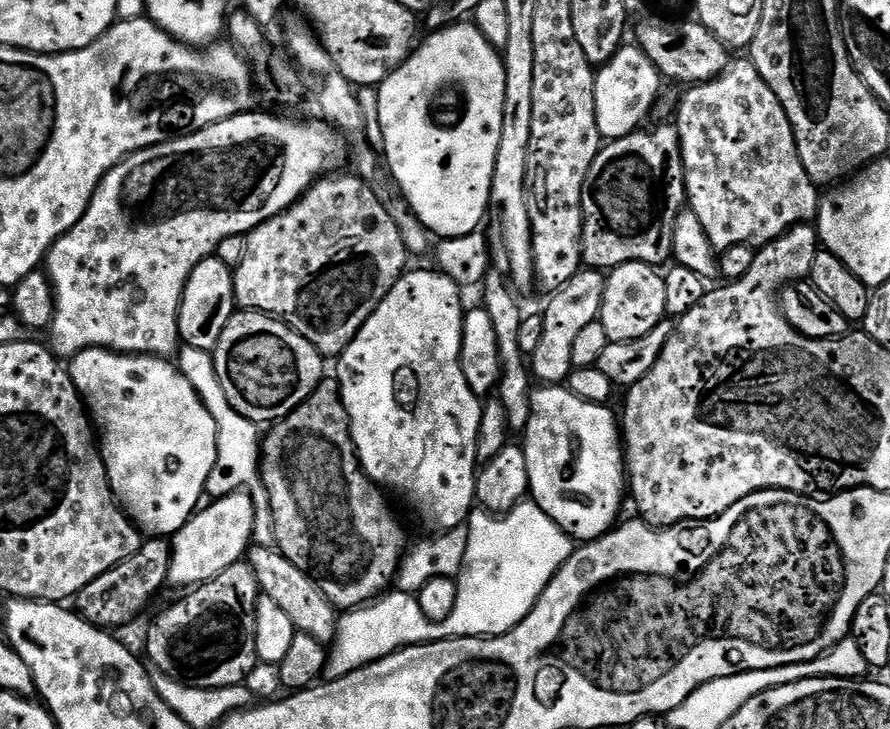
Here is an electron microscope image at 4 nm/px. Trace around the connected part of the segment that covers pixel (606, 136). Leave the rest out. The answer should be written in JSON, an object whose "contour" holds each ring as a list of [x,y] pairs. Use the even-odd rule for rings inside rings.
{"contour":[[[639,46],[621,47],[614,58],[596,72],[596,117],[598,130],[605,141],[617,140],[637,131],[645,123],[648,112],[655,109],[661,95],[662,77],[660,71],[646,58]]]}

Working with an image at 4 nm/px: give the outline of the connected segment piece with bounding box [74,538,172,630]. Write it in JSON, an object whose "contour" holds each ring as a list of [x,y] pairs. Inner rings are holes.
{"contour":[[[148,538],[141,543],[140,548],[131,556],[126,558],[118,566],[114,566],[110,570],[106,570],[106,574],[102,574],[98,578],[94,578],[94,582],[90,582],[90,586],[86,586],[74,598],[75,611],[86,622],[95,624],[97,628],[105,630],[117,630],[123,624],[128,624],[131,620],[136,620],[143,614],[148,603],[159,594],[168,584],[168,571],[170,570],[170,558],[172,557],[172,545],[164,538]]]}

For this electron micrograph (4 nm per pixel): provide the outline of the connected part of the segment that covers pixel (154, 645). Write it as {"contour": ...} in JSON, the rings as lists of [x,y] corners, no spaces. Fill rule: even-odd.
{"contour":[[[246,562],[230,566],[213,580],[193,587],[185,600],[153,618],[148,628],[147,663],[156,672],[190,688],[225,688],[245,683],[258,663],[256,601],[261,595],[254,570]]]}

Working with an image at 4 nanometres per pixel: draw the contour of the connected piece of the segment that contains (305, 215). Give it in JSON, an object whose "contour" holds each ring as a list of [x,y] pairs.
{"contour":[[[329,174],[317,180],[285,212],[264,224],[259,224],[254,231],[247,233],[246,254],[239,266],[234,269],[234,294],[236,303],[241,309],[249,312],[264,312],[267,316],[275,316],[276,319],[283,320],[289,328],[293,328],[295,332],[302,334],[302,338],[309,340],[325,358],[339,357],[340,353],[346,350],[346,346],[350,346],[350,342],[358,334],[358,330],[362,330],[366,318],[370,318],[370,314],[374,314],[374,310],[380,305],[382,298],[386,298],[386,294],[390,294],[390,290],[400,281],[400,277],[404,275],[409,267],[408,263],[410,263],[408,251],[402,242],[402,234],[398,234],[398,226],[394,226],[394,218],[390,218],[390,214],[386,214],[386,206],[382,206],[382,202],[378,202],[372,187],[355,174],[344,175]]]}

